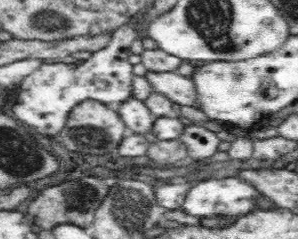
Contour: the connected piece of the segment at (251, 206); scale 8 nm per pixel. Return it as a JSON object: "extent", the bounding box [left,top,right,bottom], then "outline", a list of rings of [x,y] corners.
{"extent":[182,175,266,218],"outline":[[[241,175],[232,176],[220,179],[205,179],[199,181],[194,186],[189,188],[188,194],[186,195],[185,202],[183,203],[182,209],[186,214],[190,216],[195,216],[196,218],[246,218],[249,217],[254,212],[258,212],[260,209],[260,200],[264,200],[262,195],[266,197],[263,192],[261,192],[260,187],[252,181],[252,179],[243,178]]]}

